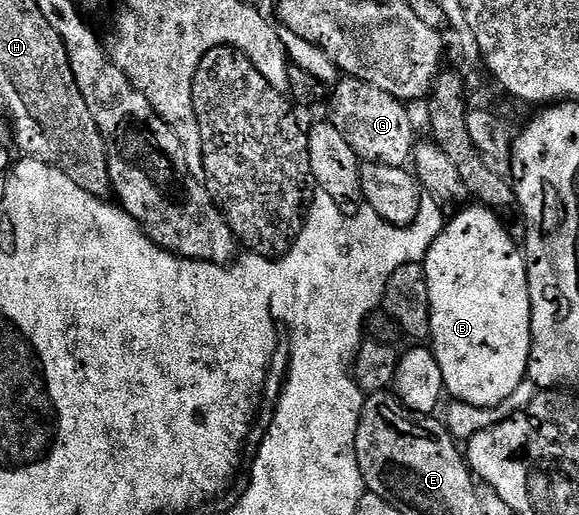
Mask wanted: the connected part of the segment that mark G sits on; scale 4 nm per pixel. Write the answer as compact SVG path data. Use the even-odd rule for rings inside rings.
M351 77L341 78L332 92L330 95L330 103L332 99L330 121L336 126L338 133L342 133L342 137L346 137L350 149L354 149L354 153L361 161L381 163L391 167L407 168L409 166L418 137L412 132L412 115L404 108L407 106L401 100L396 99L390 93L382 93L382 89L374 89L374 85L370 85L366 81Z

